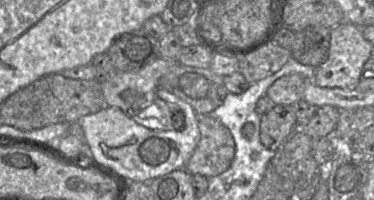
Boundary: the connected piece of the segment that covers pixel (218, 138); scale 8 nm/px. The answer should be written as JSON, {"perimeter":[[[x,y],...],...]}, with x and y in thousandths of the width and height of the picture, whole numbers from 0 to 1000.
{"perimeter":[[[529,570],[535,660],[527,730],[497,820],[511,870],[564,890],[602,860],[628,780],[628,715],[615,655],[559,570]]]}

